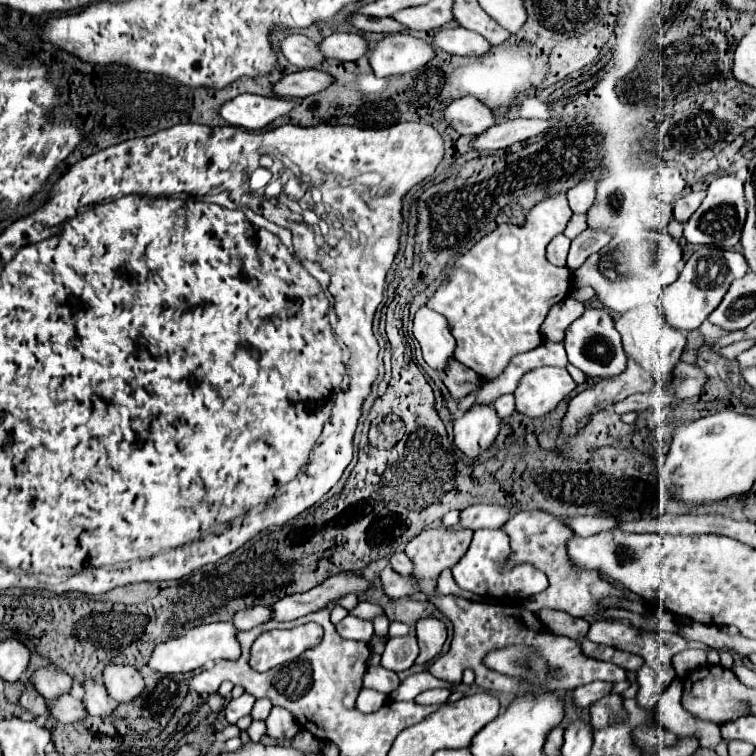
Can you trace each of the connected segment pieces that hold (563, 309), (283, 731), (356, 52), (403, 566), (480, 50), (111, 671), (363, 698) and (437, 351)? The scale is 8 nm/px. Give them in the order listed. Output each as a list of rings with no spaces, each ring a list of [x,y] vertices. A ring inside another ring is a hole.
[[[567,297],[563,303],[555,305],[547,319],[543,321],[543,337],[547,341],[555,341],[555,343],[561,343],[565,339],[565,329],[575,321],[579,319],[579,315],[583,315],[585,311],[585,305],[583,303],[575,303],[571,297]]]
[[[273,707],[271,715],[267,717],[267,735],[281,741],[281,739],[291,739],[299,733],[299,725],[295,723],[293,715],[289,711],[283,711],[281,707]]]
[[[333,33],[327,39],[323,39],[321,47],[329,59],[355,61],[367,53],[369,43],[365,37],[361,37],[357,33]]]
[[[403,551],[393,553],[391,557],[391,567],[401,573],[401,575],[411,575],[411,561],[407,559],[407,555],[403,555]]]
[[[451,27],[451,29],[441,29],[435,33],[433,47],[453,55],[477,57],[491,51],[493,45],[483,35],[477,35],[475,31],[469,31],[463,27]]]
[[[107,665],[103,671],[103,683],[109,695],[119,703],[131,703],[145,691],[145,681],[135,667]]]
[[[361,689],[359,697],[357,697],[357,709],[363,713],[373,713],[377,709],[381,709],[387,701],[385,693],[373,691],[373,689]]]
[[[421,307],[415,313],[413,335],[421,345],[423,359],[427,361],[427,365],[443,375],[457,347],[455,337],[451,335],[443,315],[431,311],[429,307]]]

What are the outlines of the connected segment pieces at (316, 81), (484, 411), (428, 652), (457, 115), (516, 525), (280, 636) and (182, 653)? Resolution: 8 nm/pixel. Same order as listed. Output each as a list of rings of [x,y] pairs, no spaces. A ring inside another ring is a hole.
[[[303,69],[291,75],[285,75],[275,87],[273,91],[279,97],[309,97],[315,93],[325,91],[335,79],[319,69]]]
[[[473,405],[453,423],[453,443],[469,459],[475,461],[487,451],[499,433],[499,417],[491,405]]]
[[[427,617],[417,623],[417,643],[419,643],[419,657],[415,659],[417,665],[431,661],[441,653],[441,647],[447,639],[447,629],[443,621]]]
[[[461,97],[453,101],[445,109],[445,119],[455,131],[471,137],[485,133],[495,123],[493,111],[475,97]]]
[[[519,511],[515,517],[509,519],[507,525],[503,525],[503,531],[511,537],[513,561],[535,565],[547,575],[549,580],[549,586],[545,591],[526,600],[524,607],[529,611],[538,613],[543,607],[549,607],[549,609],[567,611],[573,617],[589,617],[607,609],[601,605],[601,599],[605,597],[625,599],[623,591],[619,591],[615,585],[605,581],[599,571],[579,571],[579,567],[571,563],[567,553],[567,541],[575,533],[555,515],[547,511]]]
[[[316,623],[299,625],[287,631],[267,631],[255,641],[251,649],[251,667],[255,671],[267,671],[275,667],[273,663],[291,661],[305,649],[316,646],[322,636],[323,629]]]
[[[231,621],[227,623],[209,623],[189,629],[185,635],[179,635],[171,641],[165,641],[155,647],[149,659],[149,667],[161,673],[187,673],[201,669],[207,661],[221,661],[221,659],[239,659],[241,645],[237,641],[237,629]]]

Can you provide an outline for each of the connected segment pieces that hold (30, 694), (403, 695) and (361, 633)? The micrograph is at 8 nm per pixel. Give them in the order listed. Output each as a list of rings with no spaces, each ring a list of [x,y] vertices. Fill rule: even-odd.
[[[25,689],[25,693],[21,695],[19,703],[34,716],[42,716],[50,713],[46,700],[35,689]]]
[[[423,671],[423,673],[415,673],[411,677],[407,677],[395,693],[391,693],[389,697],[393,701],[411,701],[415,699],[419,693],[423,691],[429,691],[429,689],[437,689],[437,687],[445,687],[445,689],[453,689],[455,685],[449,683],[449,681],[439,681],[435,679],[429,671]]]
[[[347,615],[345,619],[341,619],[337,625],[335,625],[337,633],[343,637],[343,639],[353,639],[353,641],[371,641],[373,637],[373,623],[371,621],[363,621],[363,619],[357,619],[353,615]]]

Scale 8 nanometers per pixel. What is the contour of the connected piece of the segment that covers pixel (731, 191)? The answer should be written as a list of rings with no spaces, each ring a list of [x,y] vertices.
[[[733,175],[717,177],[715,181],[711,181],[707,189],[707,197],[703,199],[701,207],[685,223],[685,239],[695,245],[713,245],[713,247],[733,249],[741,239],[745,215],[747,215],[747,203],[743,195],[743,183],[737,181],[737,177]]]

